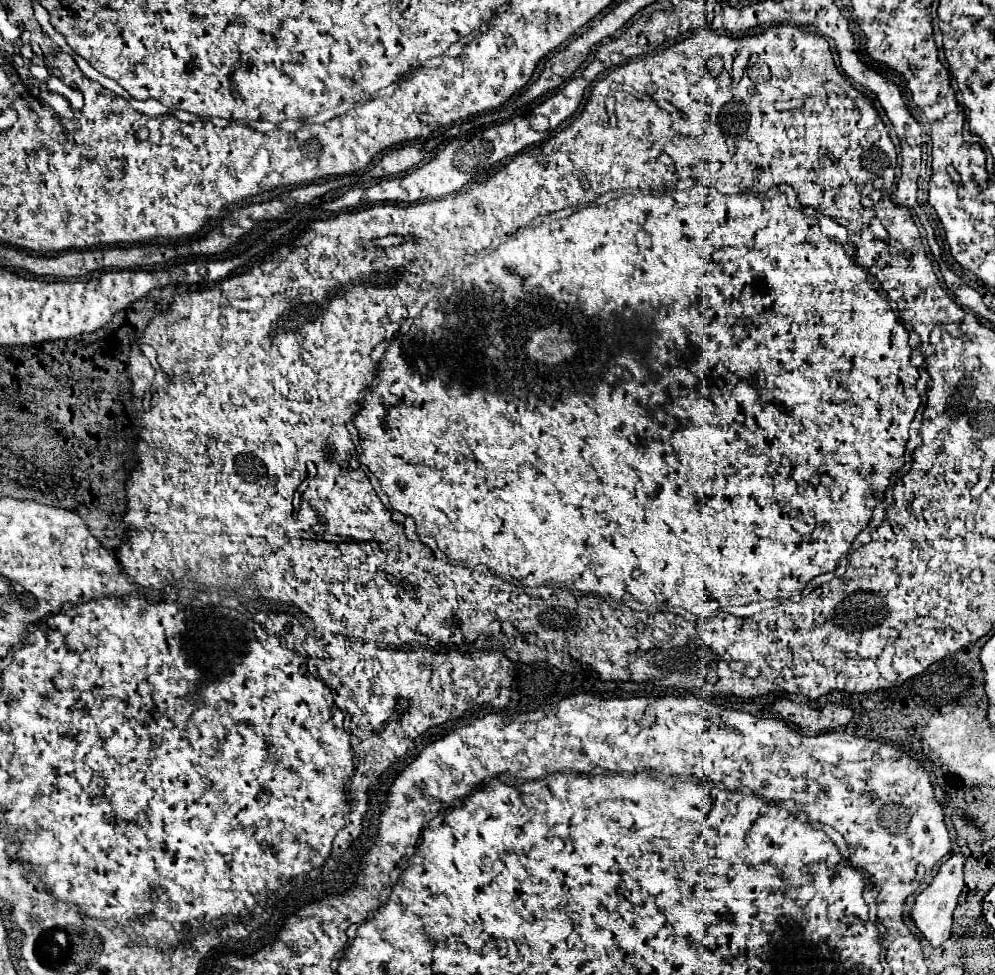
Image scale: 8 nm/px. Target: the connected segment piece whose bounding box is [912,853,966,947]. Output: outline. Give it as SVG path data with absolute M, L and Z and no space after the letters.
M962 853L950 855L950 859L942 863L942 867L938 869L932 883L916 897L916 903L912 909L912 921L916 923L916 927L922 931L922 935L928 939L932 947L940 947L952 933L952 913L956 909L958 895L962 893L962 887L964 887L964 877L962 877L964 861L966 857Z

